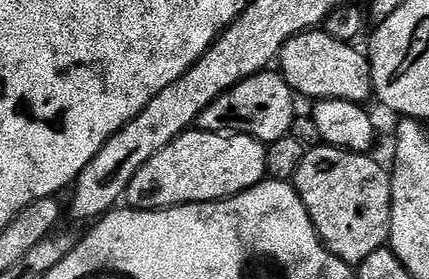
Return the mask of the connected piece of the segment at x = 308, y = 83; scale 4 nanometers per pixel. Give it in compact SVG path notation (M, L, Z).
M323 30L299 32L286 42L286 46L282 46L278 71L297 97L309 96L312 102L342 98L346 102L363 105L374 96L372 65L369 57L365 53L363 56L358 49L346 42L338 42L338 38L330 38L330 34Z

